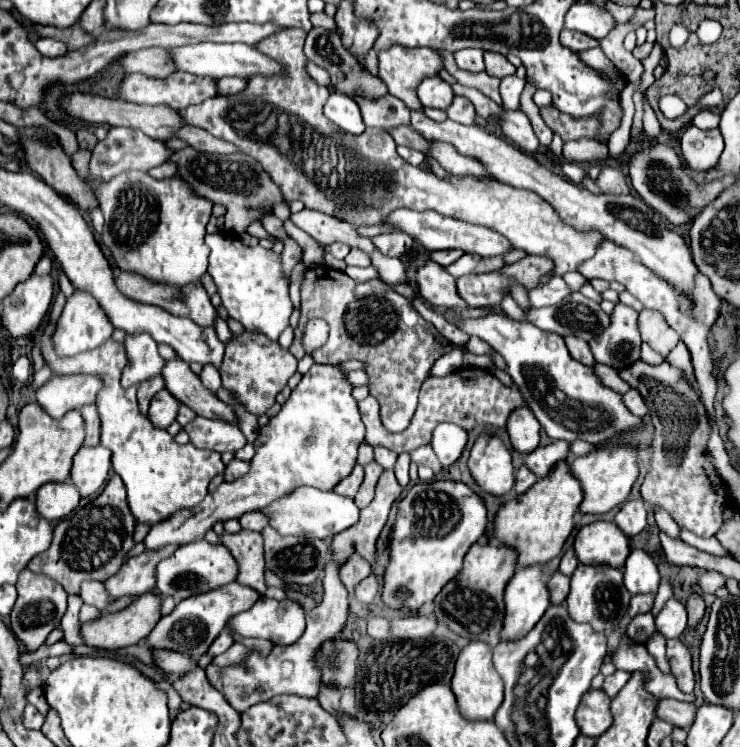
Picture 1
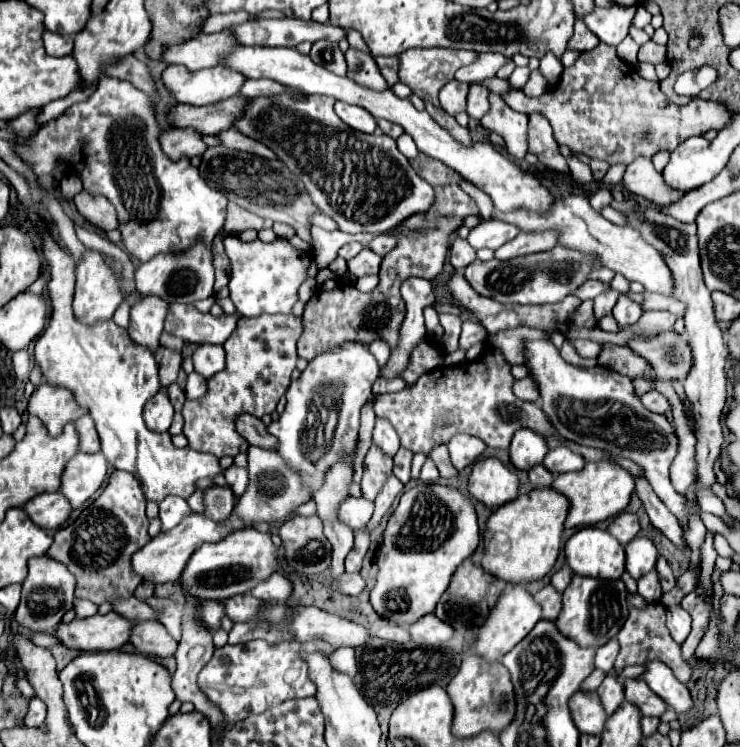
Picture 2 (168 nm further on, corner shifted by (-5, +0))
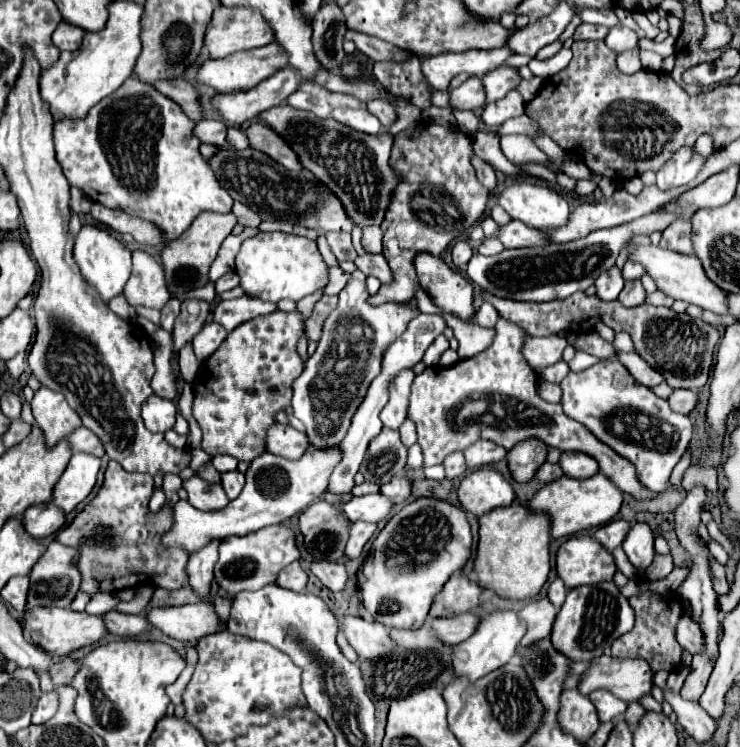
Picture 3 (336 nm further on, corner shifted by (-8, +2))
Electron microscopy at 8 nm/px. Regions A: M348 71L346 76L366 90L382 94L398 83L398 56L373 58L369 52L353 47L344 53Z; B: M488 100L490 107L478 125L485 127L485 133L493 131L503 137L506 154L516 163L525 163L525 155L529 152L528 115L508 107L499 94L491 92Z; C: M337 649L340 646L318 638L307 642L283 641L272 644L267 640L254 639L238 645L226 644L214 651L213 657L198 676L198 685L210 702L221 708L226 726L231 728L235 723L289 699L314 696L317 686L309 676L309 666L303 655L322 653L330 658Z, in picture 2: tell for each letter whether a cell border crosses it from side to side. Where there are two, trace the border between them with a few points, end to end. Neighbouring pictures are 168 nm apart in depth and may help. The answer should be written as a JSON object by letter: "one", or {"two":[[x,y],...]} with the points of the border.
{"A":{"two":[[376,58],[375,61],[380,74],[389,88]]},"B":"one","C":"one"}

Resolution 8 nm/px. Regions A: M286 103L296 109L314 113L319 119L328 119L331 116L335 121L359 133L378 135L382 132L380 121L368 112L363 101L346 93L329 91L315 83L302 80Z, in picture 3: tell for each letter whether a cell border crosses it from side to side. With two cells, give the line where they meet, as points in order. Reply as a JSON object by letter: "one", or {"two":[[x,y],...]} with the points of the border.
{"A":{"two":[[365,107],[337,107],[331,111],[331,115]]}}

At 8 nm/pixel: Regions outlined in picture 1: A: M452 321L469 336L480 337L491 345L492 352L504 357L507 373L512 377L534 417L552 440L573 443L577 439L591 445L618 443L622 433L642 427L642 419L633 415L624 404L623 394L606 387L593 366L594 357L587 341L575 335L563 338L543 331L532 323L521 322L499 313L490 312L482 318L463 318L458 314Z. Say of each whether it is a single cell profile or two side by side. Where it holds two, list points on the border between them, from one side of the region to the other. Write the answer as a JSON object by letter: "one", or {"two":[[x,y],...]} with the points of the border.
{"A":{"two":[[563,338],[562,340],[569,353],[574,358],[592,367]]}}

